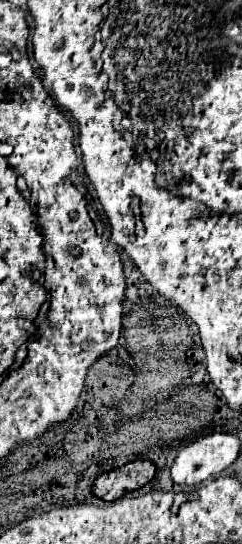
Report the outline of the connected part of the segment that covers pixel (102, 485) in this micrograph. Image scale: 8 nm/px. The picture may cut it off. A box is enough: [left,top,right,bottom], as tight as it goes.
[93,461,155,501]

